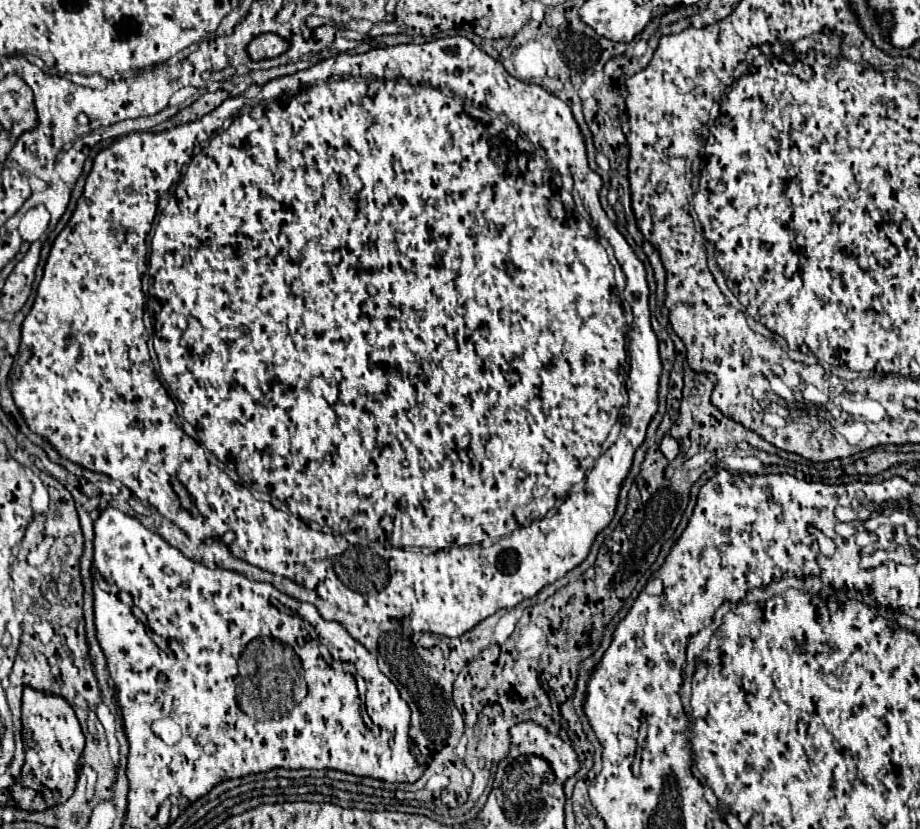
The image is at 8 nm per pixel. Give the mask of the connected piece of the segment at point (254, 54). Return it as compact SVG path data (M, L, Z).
M269 32L269 34L259 34L251 40L247 52L253 60L265 60L265 58L275 58L283 54L289 48L289 40Z

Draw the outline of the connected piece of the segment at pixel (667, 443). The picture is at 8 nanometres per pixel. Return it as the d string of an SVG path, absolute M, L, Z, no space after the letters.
M665 436L665 438L661 440L661 452L665 454L667 460L675 460L675 456L679 454L679 444L677 444L677 440L671 438L671 436Z

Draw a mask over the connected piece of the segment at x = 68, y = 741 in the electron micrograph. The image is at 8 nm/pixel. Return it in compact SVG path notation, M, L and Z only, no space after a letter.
M25 686L21 696L21 722L23 722L25 764L21 776L17 778L17 784L11 786L13 790L17 790L17 794L21 794L21 802L17 802L17 808L33 812L33 810L49 808L51 804L65 802L75 790L79 760L85 746L85 736L81 732L73 708L65 698L57 694L45 694L41 690L33 690L31 686Z

